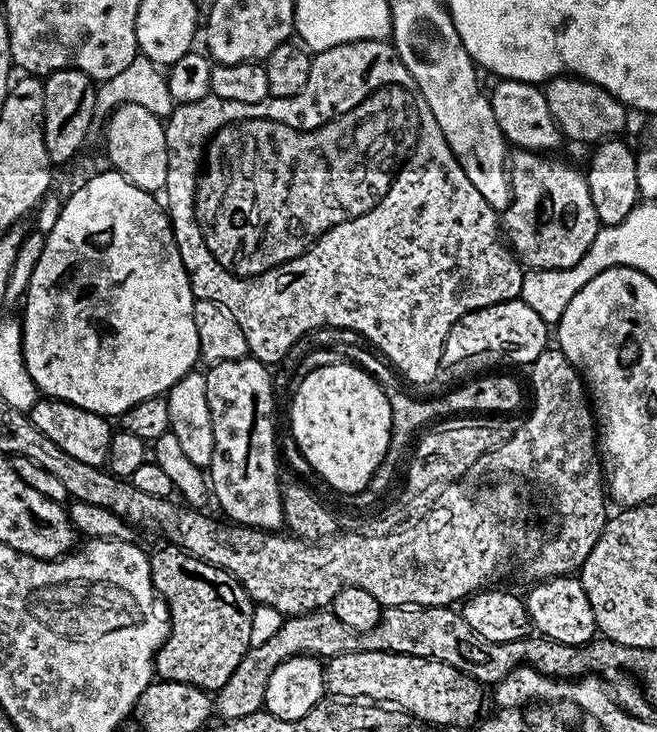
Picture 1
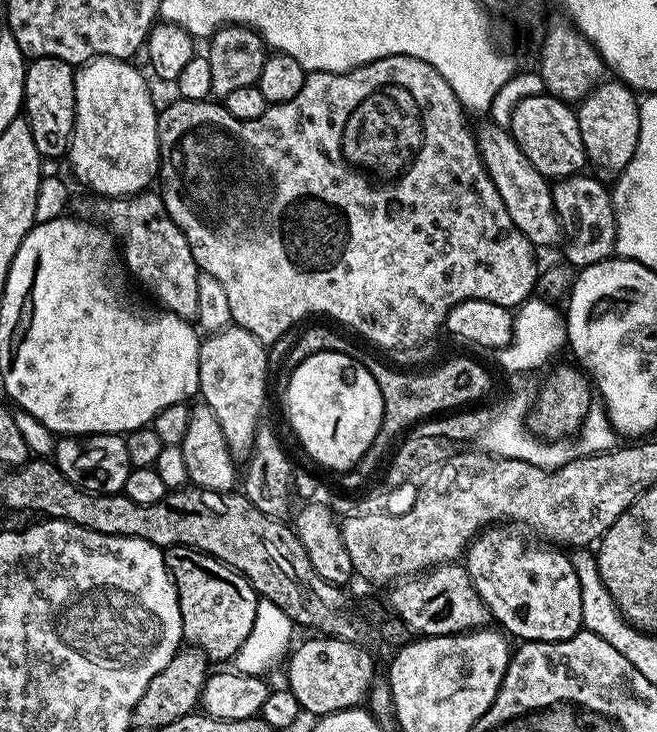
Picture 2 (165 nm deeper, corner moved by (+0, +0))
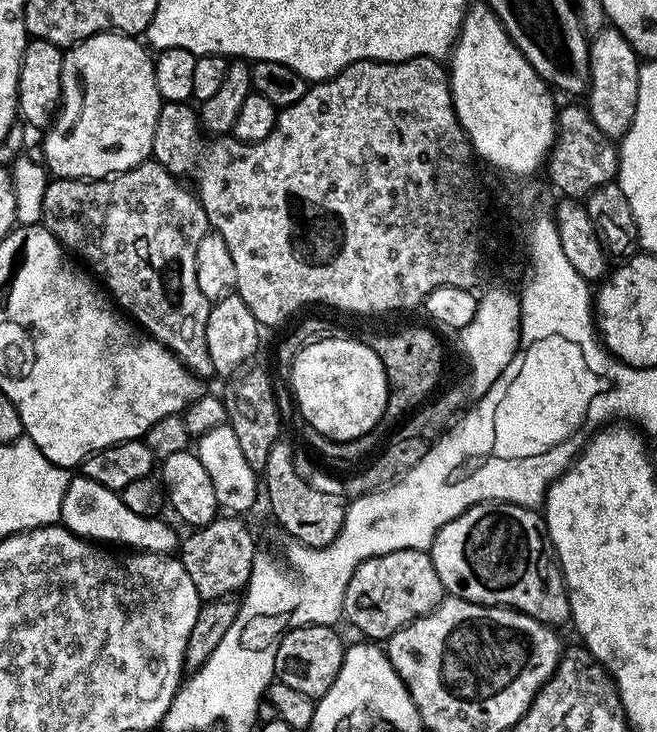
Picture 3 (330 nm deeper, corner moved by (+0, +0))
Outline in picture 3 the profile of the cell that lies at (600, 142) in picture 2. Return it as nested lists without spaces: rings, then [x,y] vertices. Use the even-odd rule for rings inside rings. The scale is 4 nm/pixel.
[[[611,26],[602,29],[588,42],[590,58],[590,83],[586,93],[586,107],[594,126],[613,142],[624,139],[634,122],[634,110],[638,106],[638,78],[641,57],[630,46],[628,39]]]

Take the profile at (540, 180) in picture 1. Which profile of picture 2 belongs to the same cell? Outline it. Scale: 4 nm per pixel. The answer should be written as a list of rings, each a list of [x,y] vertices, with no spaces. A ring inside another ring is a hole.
[[[592,174],[584,175],[561,176],[551,185],[552,201],[560,217],[560,227],[566,233],[564,252],[577,269],[609,259],[616,251],[616,215],[612,193],[607,187],[604,189],[603,179]]]

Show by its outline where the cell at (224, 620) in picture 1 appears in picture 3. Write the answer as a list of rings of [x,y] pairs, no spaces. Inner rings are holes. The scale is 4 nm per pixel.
[[[236,514],[217,515],[209,524],[189,531],[189,536],[179,541],[178,558],[194,581],[201,601],[222,600],[248,586],[258,545],[251,530],[240,520],[243,519]]]

